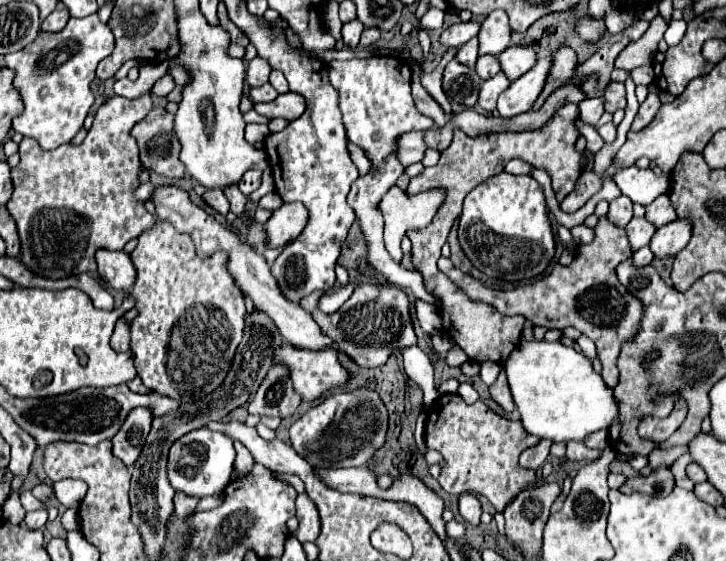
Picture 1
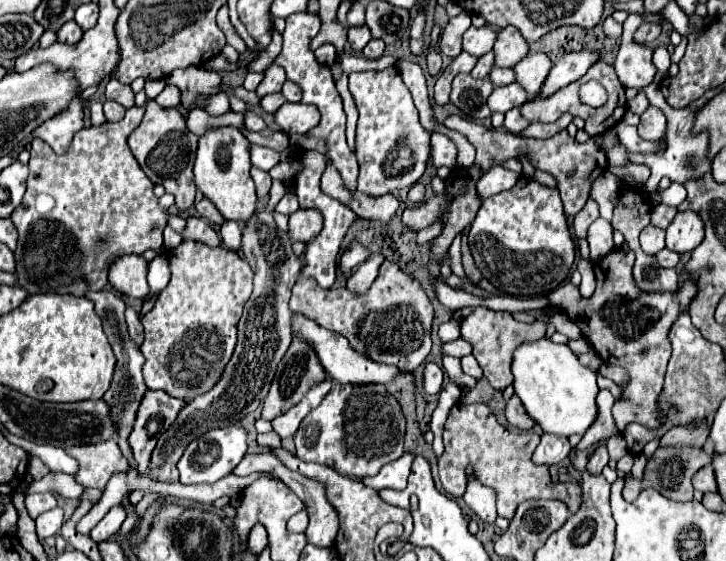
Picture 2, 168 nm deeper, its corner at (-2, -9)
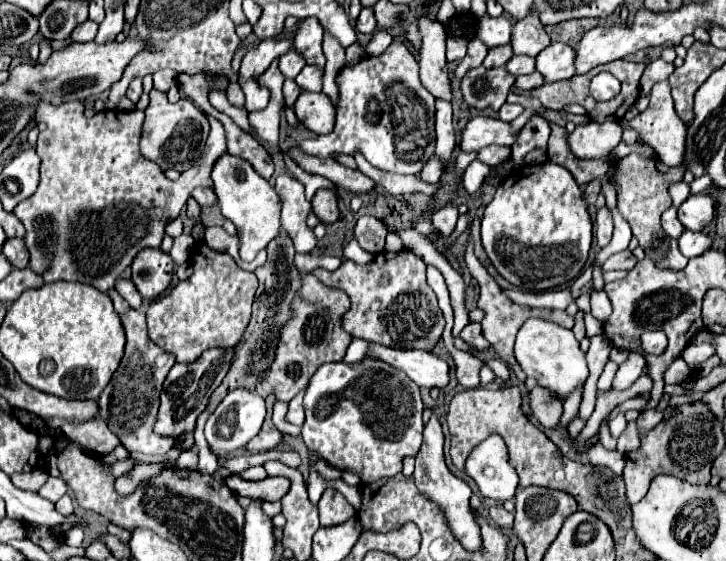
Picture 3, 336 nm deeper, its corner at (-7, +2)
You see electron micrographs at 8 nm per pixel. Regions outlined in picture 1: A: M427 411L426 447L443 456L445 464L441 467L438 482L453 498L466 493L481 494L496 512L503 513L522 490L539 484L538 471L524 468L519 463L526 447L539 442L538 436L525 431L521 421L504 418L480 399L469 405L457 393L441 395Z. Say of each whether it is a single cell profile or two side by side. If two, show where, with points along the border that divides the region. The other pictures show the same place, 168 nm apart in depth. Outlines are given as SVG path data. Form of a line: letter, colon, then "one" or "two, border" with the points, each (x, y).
A: one

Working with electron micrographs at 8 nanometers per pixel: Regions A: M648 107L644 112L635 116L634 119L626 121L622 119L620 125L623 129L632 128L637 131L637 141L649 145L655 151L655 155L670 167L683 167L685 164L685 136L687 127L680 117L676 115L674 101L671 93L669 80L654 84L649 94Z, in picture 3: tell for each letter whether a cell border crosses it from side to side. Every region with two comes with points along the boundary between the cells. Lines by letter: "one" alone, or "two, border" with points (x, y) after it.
A: one

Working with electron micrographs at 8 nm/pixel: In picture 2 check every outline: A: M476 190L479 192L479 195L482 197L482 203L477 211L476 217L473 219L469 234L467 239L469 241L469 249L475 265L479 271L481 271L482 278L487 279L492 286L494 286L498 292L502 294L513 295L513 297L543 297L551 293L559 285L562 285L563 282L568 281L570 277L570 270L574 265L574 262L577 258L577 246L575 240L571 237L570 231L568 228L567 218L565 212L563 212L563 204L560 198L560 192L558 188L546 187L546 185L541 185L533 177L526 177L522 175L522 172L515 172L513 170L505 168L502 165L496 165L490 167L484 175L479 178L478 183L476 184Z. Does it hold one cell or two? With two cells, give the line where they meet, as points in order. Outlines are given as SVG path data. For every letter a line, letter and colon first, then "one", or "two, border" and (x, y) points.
A: two, border (522, 175), (512, 186), (482, 199)

